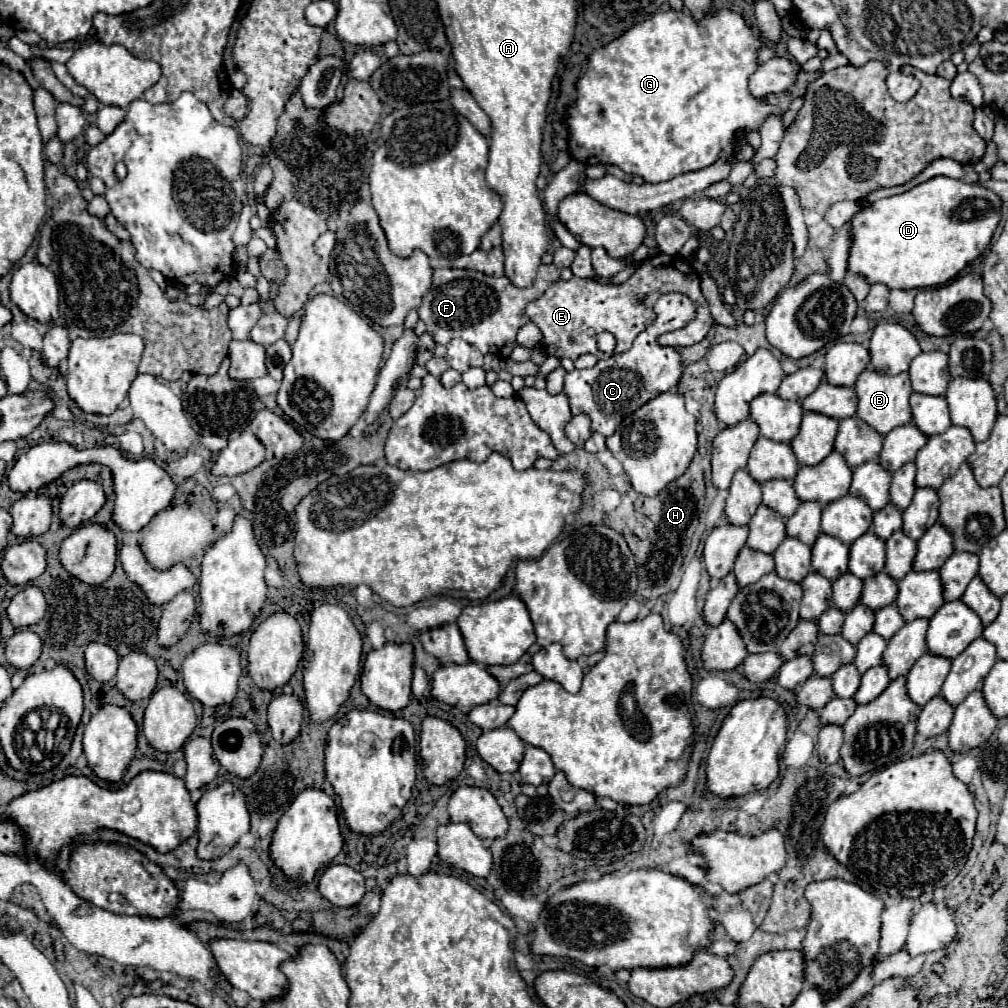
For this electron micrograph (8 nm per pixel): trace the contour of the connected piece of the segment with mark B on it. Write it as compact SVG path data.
M868 366L858 376L854 390L858 394L858 412L856 412L856 416L862 422L866 422L870 428L874 428L878 434L884 436L890 430L912 422L912 412L910 412L910 404L908 404L912 388L910 388L908 372L902 372L898 376L886 376L886 374L878 374L876 370L872 370Z

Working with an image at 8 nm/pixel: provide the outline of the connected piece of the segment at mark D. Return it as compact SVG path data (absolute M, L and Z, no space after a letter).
M944 176L918 184L904 194L882 198L872 204L862 204L850 220L852 244L848 252L848 272L864 276L868 284L886 284L890 290L946 284L948 280L956 278L964 266L976 260L990 244L992 234L1000 222L1000 208L1002 200L992 190L980 184L966 184L964 180L952 180Z

